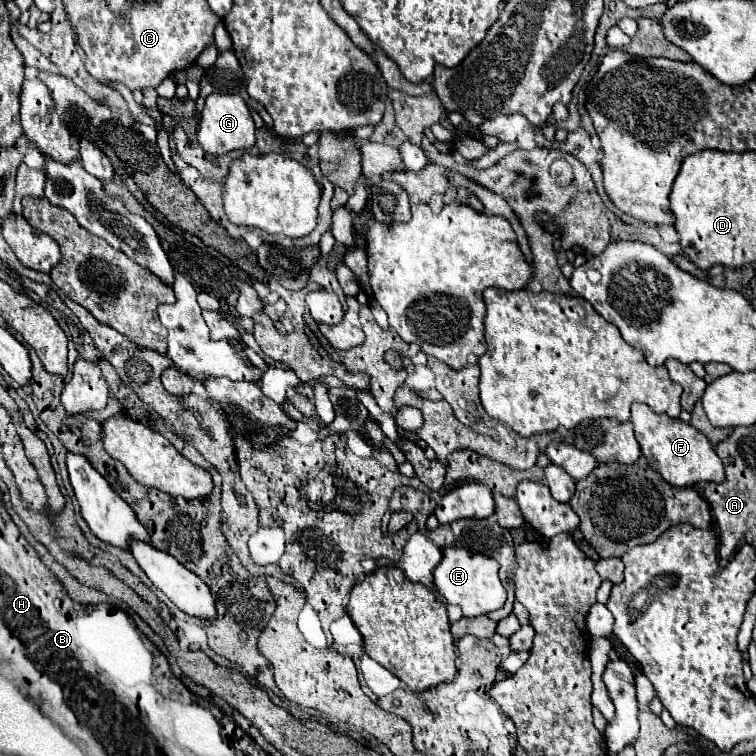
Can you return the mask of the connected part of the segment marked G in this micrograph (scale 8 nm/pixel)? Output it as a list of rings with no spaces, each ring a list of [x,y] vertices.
[[[210,95],[206,97],[206,105],[202,111],[202,123],[198,131],[198,143],[202,149],[214,157],[236,151],[236,149],[250,149],[254,145],[254,119],[250,115],[248,105],[240,95]]]

